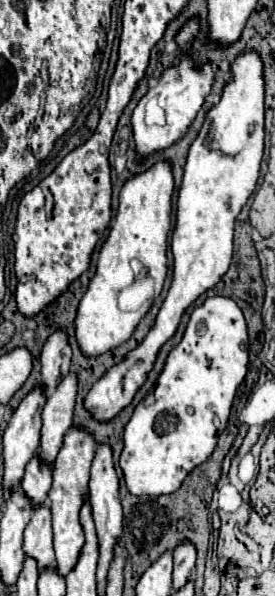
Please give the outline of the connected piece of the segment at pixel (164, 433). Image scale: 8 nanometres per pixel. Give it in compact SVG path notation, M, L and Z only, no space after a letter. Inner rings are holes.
M213 295L193 309L181 343L167 355L163 371L157 377L153 389L153 403L145 405L141 401L135 407L129 423L125 425L125 435L123 435L125 449L119 457L119 465L123 469L129 493L149 495L149 497L173 493L181 487L189 471L201 465L213 453L217 445L217 435L227 425L235 391L243 383L247 373L247 363L249 363L247 347L249 341L247 341L245 317L233 299Z

